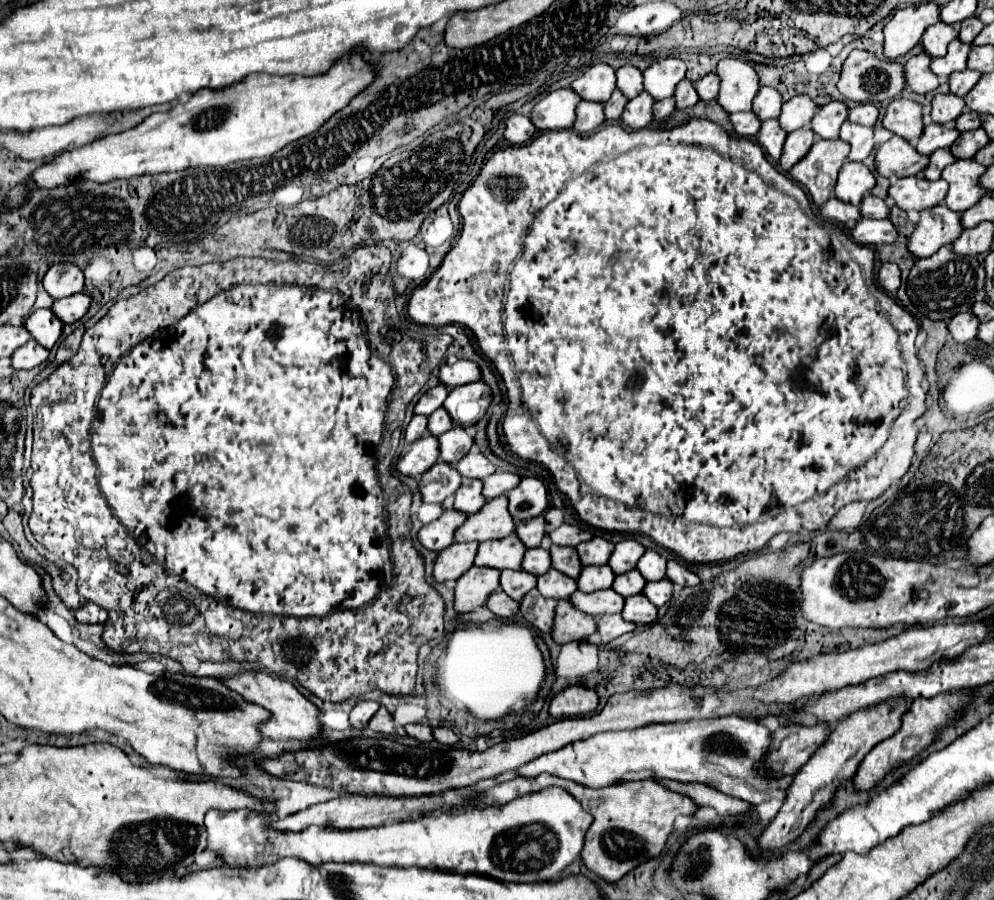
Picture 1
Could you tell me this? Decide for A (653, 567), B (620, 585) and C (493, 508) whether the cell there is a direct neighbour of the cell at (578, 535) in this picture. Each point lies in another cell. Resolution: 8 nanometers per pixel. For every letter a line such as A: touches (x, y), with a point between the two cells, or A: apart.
A: apart
B: apart
C: apart

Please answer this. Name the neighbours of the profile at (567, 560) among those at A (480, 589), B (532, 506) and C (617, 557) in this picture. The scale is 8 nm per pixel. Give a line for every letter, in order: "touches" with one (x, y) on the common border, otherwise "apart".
A: apart
B: apart
C: apart

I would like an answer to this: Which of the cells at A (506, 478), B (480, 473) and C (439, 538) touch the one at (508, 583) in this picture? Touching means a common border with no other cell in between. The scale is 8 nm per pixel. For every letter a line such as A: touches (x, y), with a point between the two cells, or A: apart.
A: apart
B: apart
C: apart

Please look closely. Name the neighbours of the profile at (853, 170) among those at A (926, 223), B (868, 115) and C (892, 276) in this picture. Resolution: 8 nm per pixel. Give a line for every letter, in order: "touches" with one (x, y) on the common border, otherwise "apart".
A: apart
B: apart
C: apart

